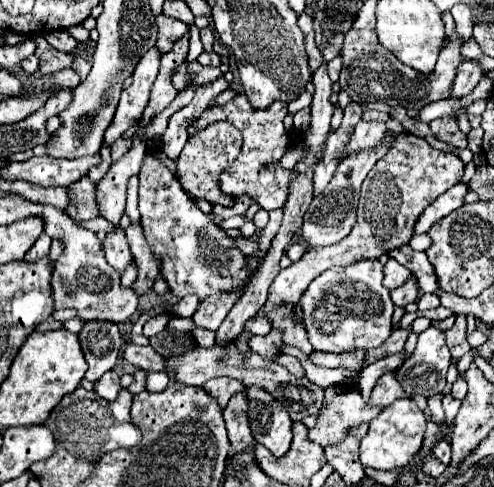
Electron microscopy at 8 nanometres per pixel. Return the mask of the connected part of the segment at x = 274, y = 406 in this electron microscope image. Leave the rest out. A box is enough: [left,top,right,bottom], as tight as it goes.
[248,387,292,457]

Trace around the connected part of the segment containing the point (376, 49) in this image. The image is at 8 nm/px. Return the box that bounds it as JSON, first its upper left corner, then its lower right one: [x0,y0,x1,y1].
[340,11,462,109]

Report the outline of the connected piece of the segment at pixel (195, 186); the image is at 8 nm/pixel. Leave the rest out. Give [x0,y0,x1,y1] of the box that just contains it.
[176,121,242,207]

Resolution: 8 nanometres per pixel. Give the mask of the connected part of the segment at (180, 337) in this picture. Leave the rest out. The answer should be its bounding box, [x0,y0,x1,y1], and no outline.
[150,331,196,357]

